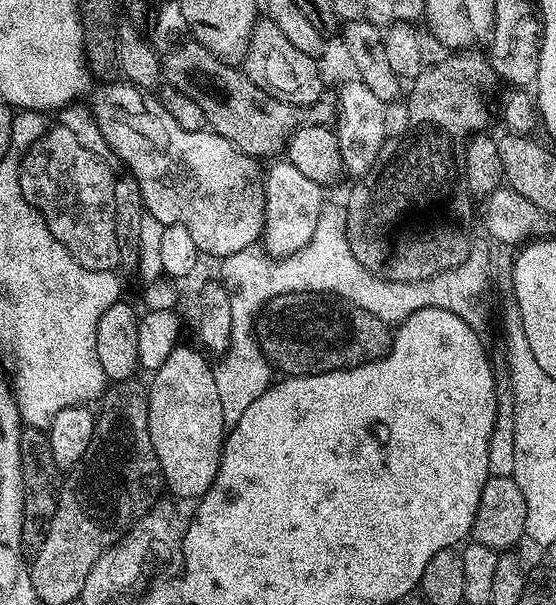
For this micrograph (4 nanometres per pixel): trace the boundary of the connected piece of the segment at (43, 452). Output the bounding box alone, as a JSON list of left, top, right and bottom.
[19,427,63,557]

